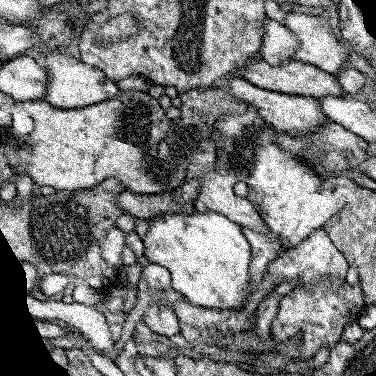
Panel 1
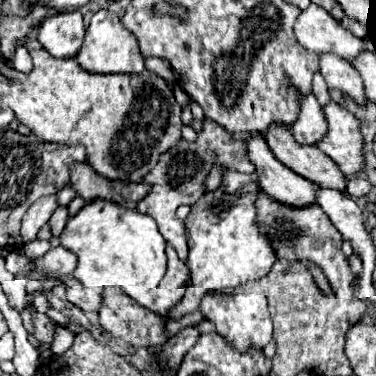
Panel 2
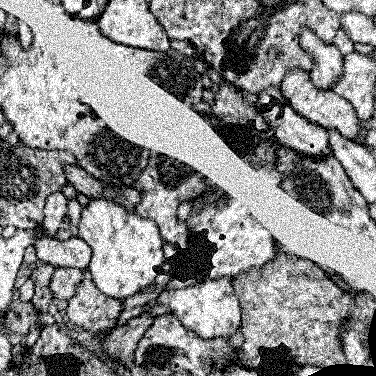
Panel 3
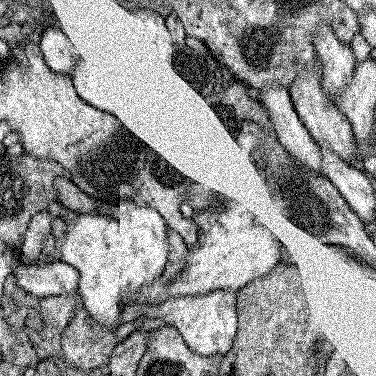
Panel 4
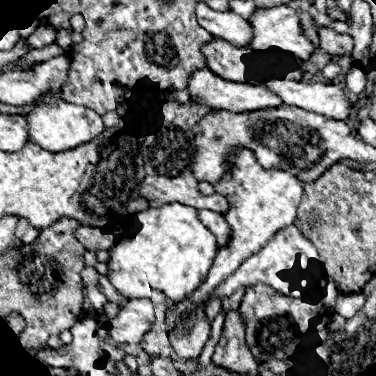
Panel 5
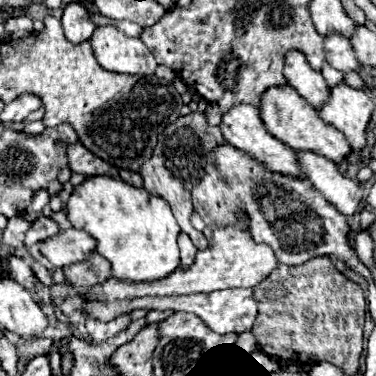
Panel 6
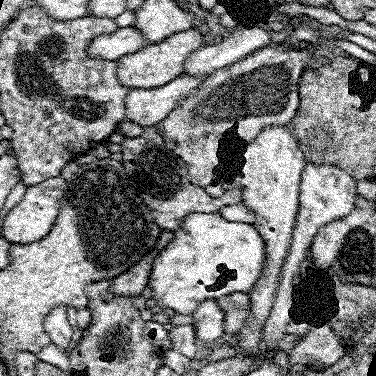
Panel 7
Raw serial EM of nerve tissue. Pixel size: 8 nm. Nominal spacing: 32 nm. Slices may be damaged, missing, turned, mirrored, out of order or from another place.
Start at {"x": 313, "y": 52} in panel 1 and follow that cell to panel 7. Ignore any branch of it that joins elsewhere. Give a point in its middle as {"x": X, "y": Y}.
{"x": 157, "y": 17}

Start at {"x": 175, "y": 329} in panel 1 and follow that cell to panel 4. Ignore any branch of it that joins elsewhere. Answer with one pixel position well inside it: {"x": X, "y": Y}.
{"x": 56, "y": 310}

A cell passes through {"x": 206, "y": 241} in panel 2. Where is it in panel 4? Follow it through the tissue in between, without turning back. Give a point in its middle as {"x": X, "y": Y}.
{"x": 230, "y": 251}

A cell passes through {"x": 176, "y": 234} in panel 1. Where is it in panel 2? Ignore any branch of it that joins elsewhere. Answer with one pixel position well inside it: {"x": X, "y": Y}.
{"x": 124, "y": 258}

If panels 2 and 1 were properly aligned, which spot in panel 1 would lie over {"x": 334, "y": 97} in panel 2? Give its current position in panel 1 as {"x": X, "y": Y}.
{"x": 288, "y": 9}

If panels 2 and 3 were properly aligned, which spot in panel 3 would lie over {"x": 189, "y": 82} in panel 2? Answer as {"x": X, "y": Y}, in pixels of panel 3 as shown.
{"x": 209, "y": 55}

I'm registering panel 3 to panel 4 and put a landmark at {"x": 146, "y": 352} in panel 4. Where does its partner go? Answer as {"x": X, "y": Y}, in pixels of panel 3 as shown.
{"x": 143, "y": 335}

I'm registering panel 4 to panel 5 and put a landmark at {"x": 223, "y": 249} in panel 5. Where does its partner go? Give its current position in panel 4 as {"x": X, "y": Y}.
{"x": 164, "y": 276}

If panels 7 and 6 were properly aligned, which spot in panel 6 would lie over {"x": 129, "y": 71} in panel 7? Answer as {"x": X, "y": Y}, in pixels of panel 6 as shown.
{"x": 277, "y": 95}

